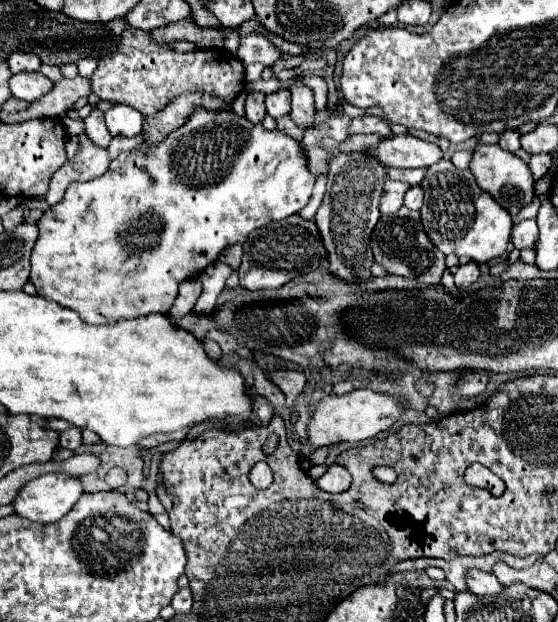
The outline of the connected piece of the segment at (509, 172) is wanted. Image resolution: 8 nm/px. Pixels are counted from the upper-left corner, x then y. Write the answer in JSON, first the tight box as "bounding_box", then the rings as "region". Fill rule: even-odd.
{"bounding_box":[471,144,535,216],"region":[[[481,144],[481,146],[477,146],[475,154],[473,154],[473,160],[471,160],[471,172],[473,172],[479,188],[489,192],[495,198],[495,202],[501,204],[511,216],[517,216],[517,212],[523,206],[531,204],[531,200],[533,200],[535,180],[531,176],[529,166],[521,158],[517,158],[515,154],[503,150],[499,144],[493,144],[493,146]]]}

